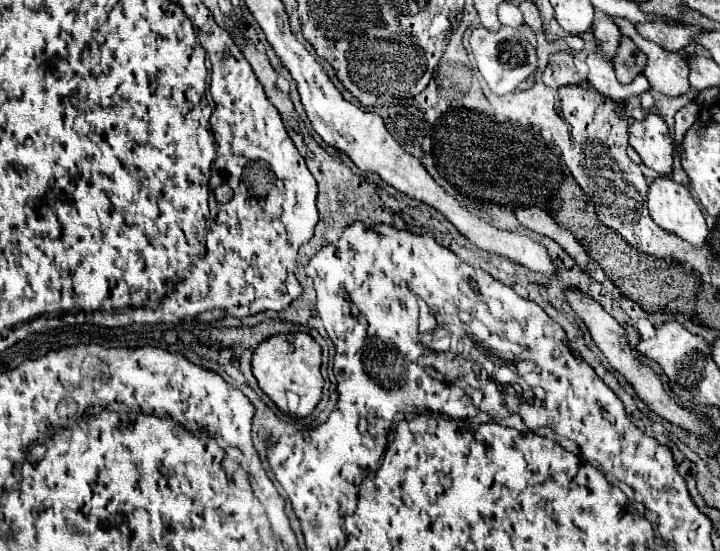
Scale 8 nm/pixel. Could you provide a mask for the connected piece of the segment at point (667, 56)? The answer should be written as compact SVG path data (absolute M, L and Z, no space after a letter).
M609 16L609 18L613 20L613 24L617 24L617 28L619 28L619 32L621 32L623 36L631 38L631 40L641 48L641 52L645 52L645 54L649 56L643 74L647 76L649 84L651 84L657 92L667 94L667 96L681 96L681 94L689 92L689 80L687 80L687 58L685 58L685 56L681 56L681 54L677 54L677 52L667 52L667 50L663 50L661 46L657 46L655 42L643 38L643 36L637 32L637 28L635 28L633 22L627 22L625 18L613 18L613 16Z

